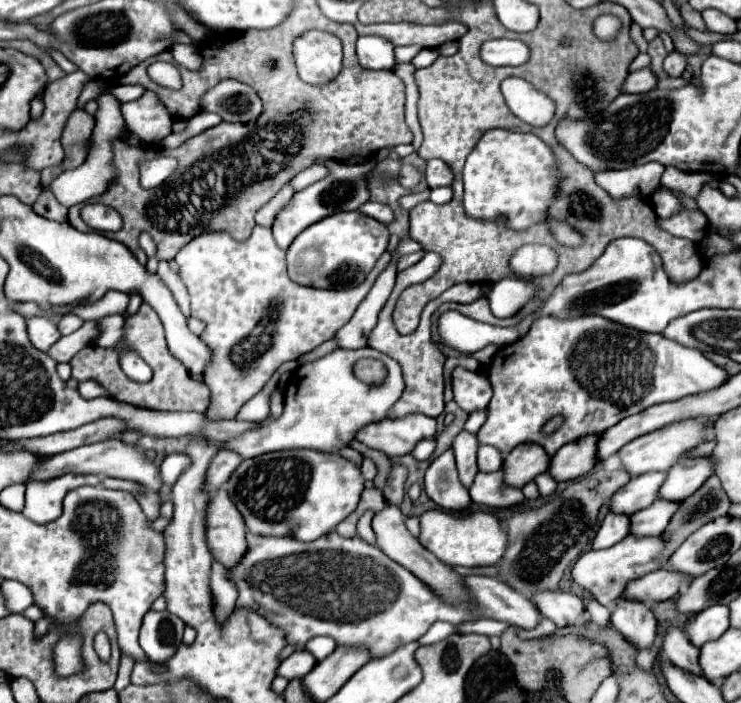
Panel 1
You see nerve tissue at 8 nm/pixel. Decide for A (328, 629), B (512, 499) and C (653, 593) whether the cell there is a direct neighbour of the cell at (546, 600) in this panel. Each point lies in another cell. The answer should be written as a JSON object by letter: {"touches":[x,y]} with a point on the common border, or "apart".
{"A":{"touches":[537,608]},"B":"apart","C":"apart"}

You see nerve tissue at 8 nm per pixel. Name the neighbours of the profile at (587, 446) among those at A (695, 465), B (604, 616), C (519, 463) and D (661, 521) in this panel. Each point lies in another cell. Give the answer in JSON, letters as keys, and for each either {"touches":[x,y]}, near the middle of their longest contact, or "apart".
{"A":"apart","B":"apart","C":{"touches":[548,464]},"D":"apart"}

